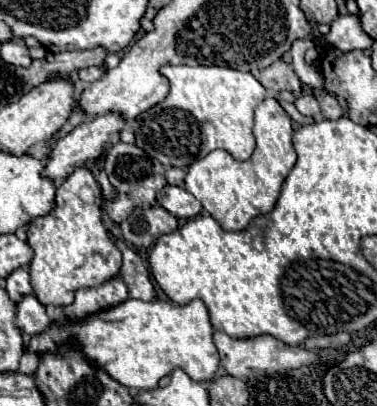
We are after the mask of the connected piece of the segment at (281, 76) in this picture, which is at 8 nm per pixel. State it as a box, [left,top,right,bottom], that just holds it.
[259,60,301,94]

